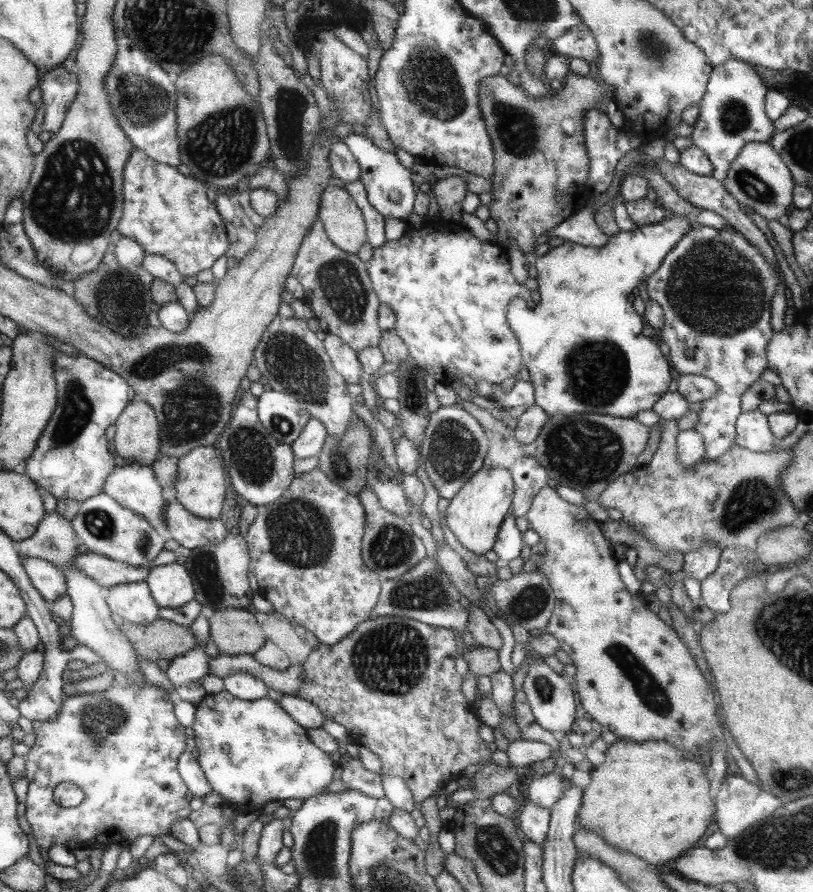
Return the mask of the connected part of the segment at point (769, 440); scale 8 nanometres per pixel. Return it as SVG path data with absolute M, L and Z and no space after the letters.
M744 410L737 419L736 443L752 452L766 453L774 449L777 442L769 427L767 415L760 410Z

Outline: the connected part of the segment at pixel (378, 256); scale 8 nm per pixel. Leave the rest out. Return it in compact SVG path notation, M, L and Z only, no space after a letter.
M436 221L426 222L421 230L409 228L407 234L402 236L398 241L386 241L381 248L374 249L372 258L366 262L368 265L369 275L372 277L373 288L377 289L377 296L380 298L381 304L386 304L395 314L395 331L406 344L410 347L410 356L432 376L437 383L449 384L454 380L462 379L464 375L468 375L475 382L488 381L492 385L498 385L506 380L506 378L517 377L519 375L518 368L522 362L522 352L520 340L516 340L516 336L512 334L508 322L506 322L506 306L508 302L518 296L522 305L528 308L534 308L536 304L532 300L531 290L525 284L518 284L514 280L514 276L510 274L510 264L506 258L506 252L500 246L492 246L492 242L480 242L478 238L474 238L464 226L436 226Z

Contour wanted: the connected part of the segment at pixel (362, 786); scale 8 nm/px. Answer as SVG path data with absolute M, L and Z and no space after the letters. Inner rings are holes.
M347 752L342 755L337 764L337 774L325 792L342 792L346 790L358 790L366 793L366 796L382 798L385 796L382 786L382 776L368 771L360 759L353 758Z

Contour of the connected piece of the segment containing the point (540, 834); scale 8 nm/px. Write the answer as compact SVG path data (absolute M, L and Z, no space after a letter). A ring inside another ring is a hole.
M527 797L519 805L518 815L520 830L524 832L524 836L528 836L530 842L539 844L542 847L542 844L546 842L546 834L549 830L550 809L530 802L530 798Z

